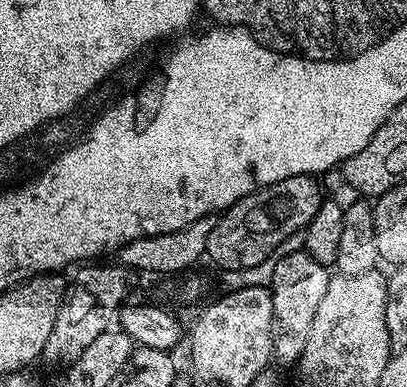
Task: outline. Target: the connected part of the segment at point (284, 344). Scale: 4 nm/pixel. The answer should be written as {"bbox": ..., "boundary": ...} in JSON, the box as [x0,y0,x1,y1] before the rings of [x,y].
{"bbox":[271,249,333,368],"boundary":[[[302,249],[293,252],[293,256],[278,259],[273,265],[271,291],[271,352],[276,363],[280,362],[288,368],[298,363],[301,352],[305,352],[305,344],[309,341],[309,331],[313,325],[313,315],[325,297],[325,288],[329,288],[329,280],[333,277],[328,267],[322,266],[313,256]]]}

